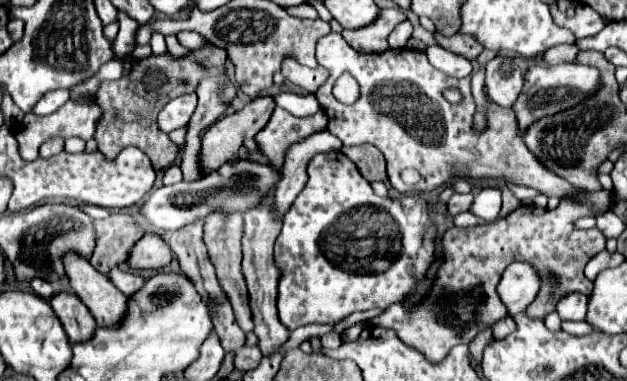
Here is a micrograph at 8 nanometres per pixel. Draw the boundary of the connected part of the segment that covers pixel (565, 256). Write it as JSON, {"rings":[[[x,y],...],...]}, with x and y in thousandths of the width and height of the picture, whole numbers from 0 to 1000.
{"rings":[[[922,501],[893,522],[893,538],[884,554],[833,538],[810,570],[794,575],[775,596],[721,596],[705,627],[708,690],[699,706],[699,732],[686,780],[654,822],[648,822],[644,795],[622,801],[612,822],[587,848],[625,864],[648,906],[657,906],[676,927],[679,942],[699,953],[724,906],[750,900],[762,864],[775,864],[810,827],[807,801],[794,780],[791,748],[817,685],[842,685],[858,706],[864,759],[855,790],[842,806],[842,827],[871,832],[909,764],[931,774],[944,769],[944,738],[931,722],[931,696],[967,654],[967,622],[954,601],[925,606],[915,596],[915,583],[931,567],[949,570],[955,556],[971,551],[973,541],[971,501]]]}

